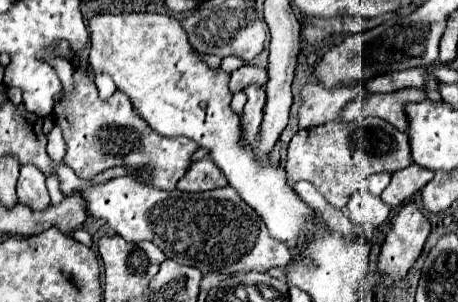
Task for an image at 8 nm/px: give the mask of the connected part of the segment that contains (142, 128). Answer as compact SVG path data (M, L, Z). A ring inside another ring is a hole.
M82 66L74 70L74 92L70 96L62 94L58 98L54 116L68 146L64 162L76 172L78 178L84 180L94 180L100 172L124 164L136 170L140 184L148 184L160 190L174 190L176 182L188 170L194 150L198 148L194 140L184 136L164 138L156 134L132 108L128 96L118 90L112 98L100 100L94 82L86 76Z

